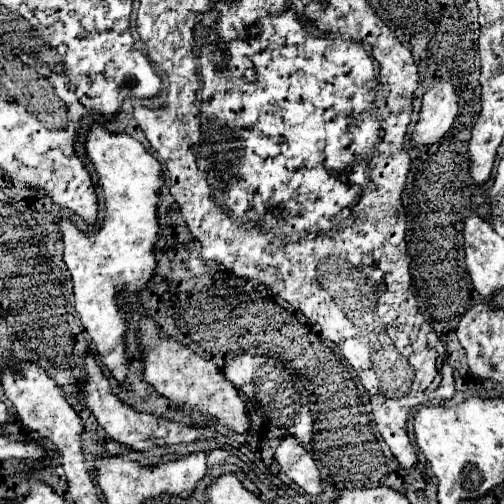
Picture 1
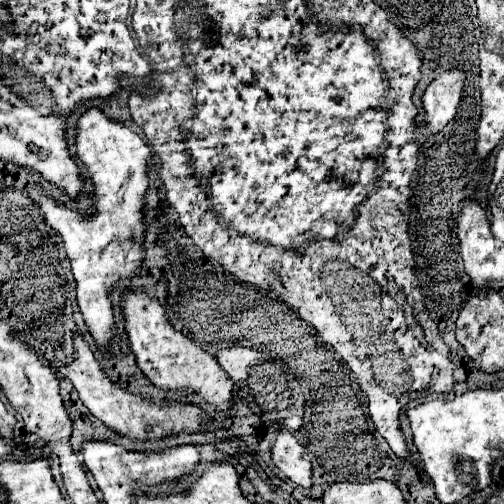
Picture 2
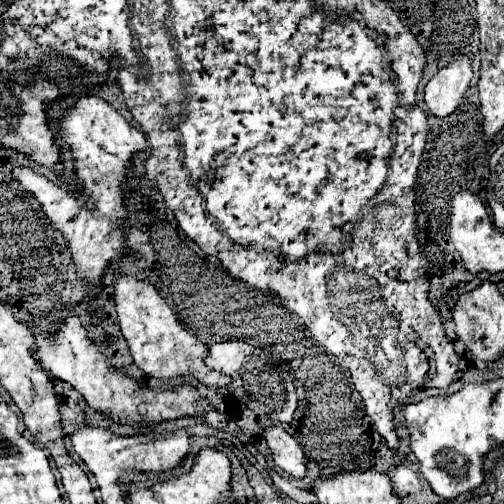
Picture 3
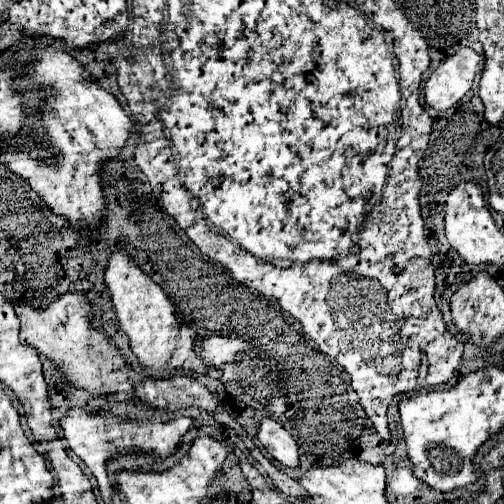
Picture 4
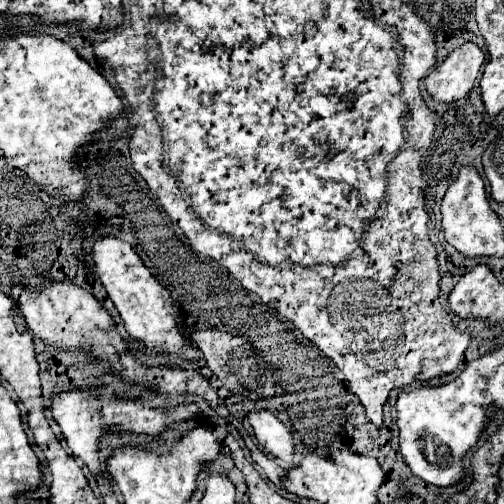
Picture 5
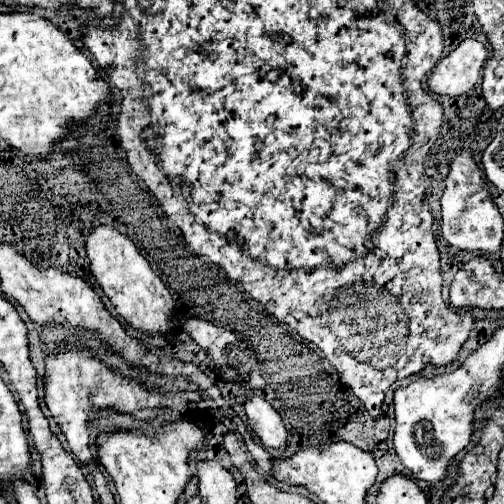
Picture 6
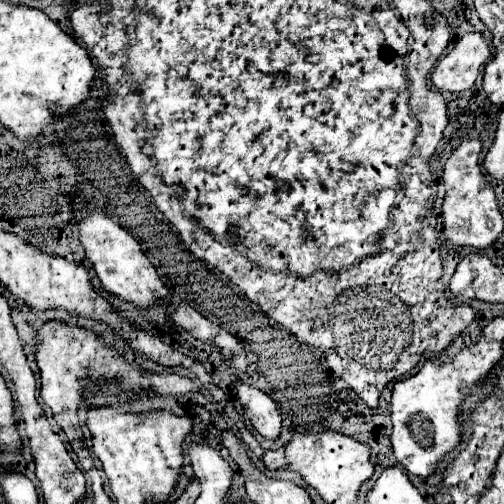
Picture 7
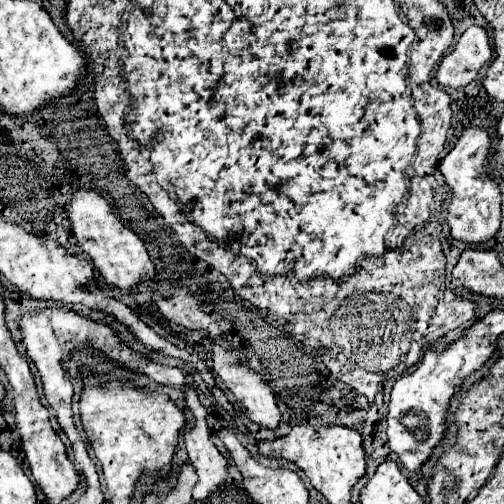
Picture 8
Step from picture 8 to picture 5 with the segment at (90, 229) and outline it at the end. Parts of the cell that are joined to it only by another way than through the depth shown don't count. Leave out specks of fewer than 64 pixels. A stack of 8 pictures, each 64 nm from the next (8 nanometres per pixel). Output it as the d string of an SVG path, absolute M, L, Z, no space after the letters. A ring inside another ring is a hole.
M98 236L90 256L94 260L94 272L98 274L102 286L108 292L108 298L114 302L128 334L134 340L138 340L144 348L154 352L166 350L182 358L200 358L200 352L194 346L190 346L190 342L180 334L180 326L176 320L178 308L174 306L168 290L150 274L142 258L134 252L134 248L128 242L114 236Z

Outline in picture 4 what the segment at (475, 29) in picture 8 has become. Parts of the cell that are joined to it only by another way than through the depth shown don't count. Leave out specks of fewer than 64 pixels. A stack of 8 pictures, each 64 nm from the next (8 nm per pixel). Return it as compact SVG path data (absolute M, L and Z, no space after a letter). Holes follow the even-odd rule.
M460 48L444 64L440 64L424 84L428 106L448 110L472 88L482 56L474 48Z

